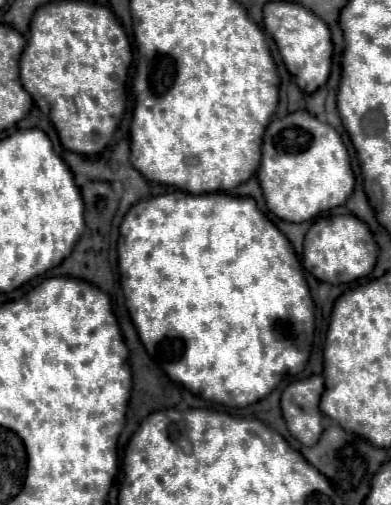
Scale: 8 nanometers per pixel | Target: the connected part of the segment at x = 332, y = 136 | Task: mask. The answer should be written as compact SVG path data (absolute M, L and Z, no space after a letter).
M308 111L290 113L268 125L262 139L258 181L268 209L290 223L302 223L322 211L344 205L354 189L354 173L340 135Z

